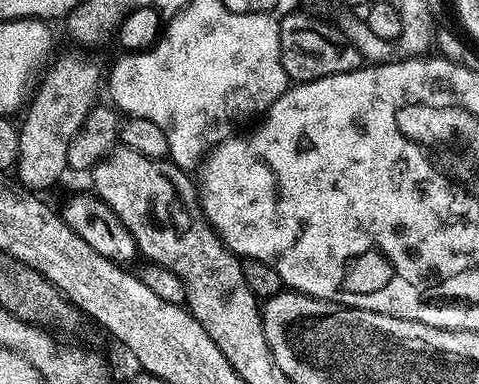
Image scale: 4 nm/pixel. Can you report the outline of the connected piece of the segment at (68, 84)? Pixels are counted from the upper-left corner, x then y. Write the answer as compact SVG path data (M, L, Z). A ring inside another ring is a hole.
M66 53L63 57L56 57L49 62L50 70L48 65L41 74L42 82L40 77L38 90L36 85L29 98L26 118L20 121L17 180L31 191L42 191L38 189L56 184L58 176L67 172L69 141L80 131L84 119L88 119L95 105L99 104L98 92L104 89L104 69L102 73L101 67L92 58L82 53Z

